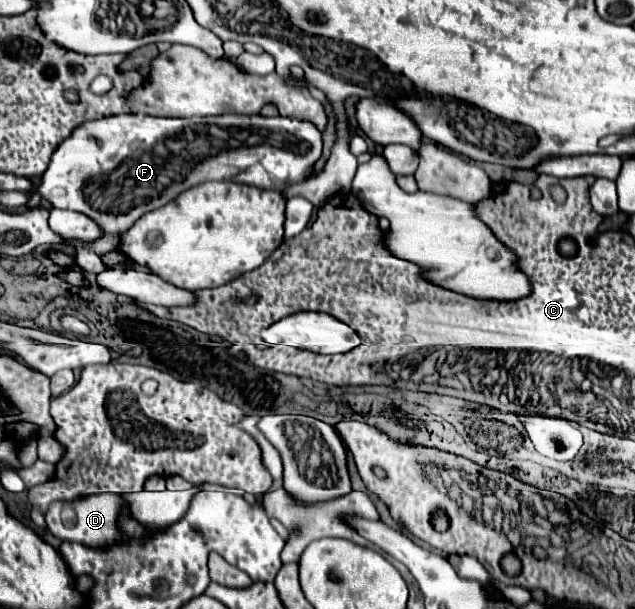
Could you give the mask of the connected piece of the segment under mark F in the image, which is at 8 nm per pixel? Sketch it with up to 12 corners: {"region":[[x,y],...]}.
{"region":[[86,121],[38,195],[122,235],[204,181],[304,181],[312,121]]}

